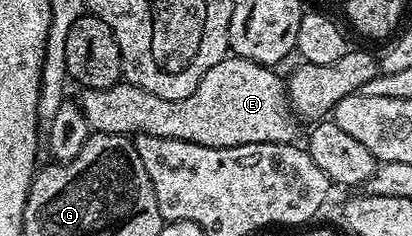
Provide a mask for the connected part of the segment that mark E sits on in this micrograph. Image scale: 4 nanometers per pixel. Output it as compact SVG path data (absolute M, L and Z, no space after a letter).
M227 56L220 64L212 64L208 72L196 84L196 92L192 96L184 96L184 100L164 100L164 96L156 96L156 92L148 92L144 88L134 86L128 81L117 82L112 88L103 90L83 89L82 95L76 98L84 112L84 120L88 120L91 131L95 134L124 134L137 136L151 134L172 140L184 140L201 146L212 148L232 148L240 144L284 144L293 143L298 134L299 119L290 108L288 86L278 79L277 69L262 66L247 58Z

